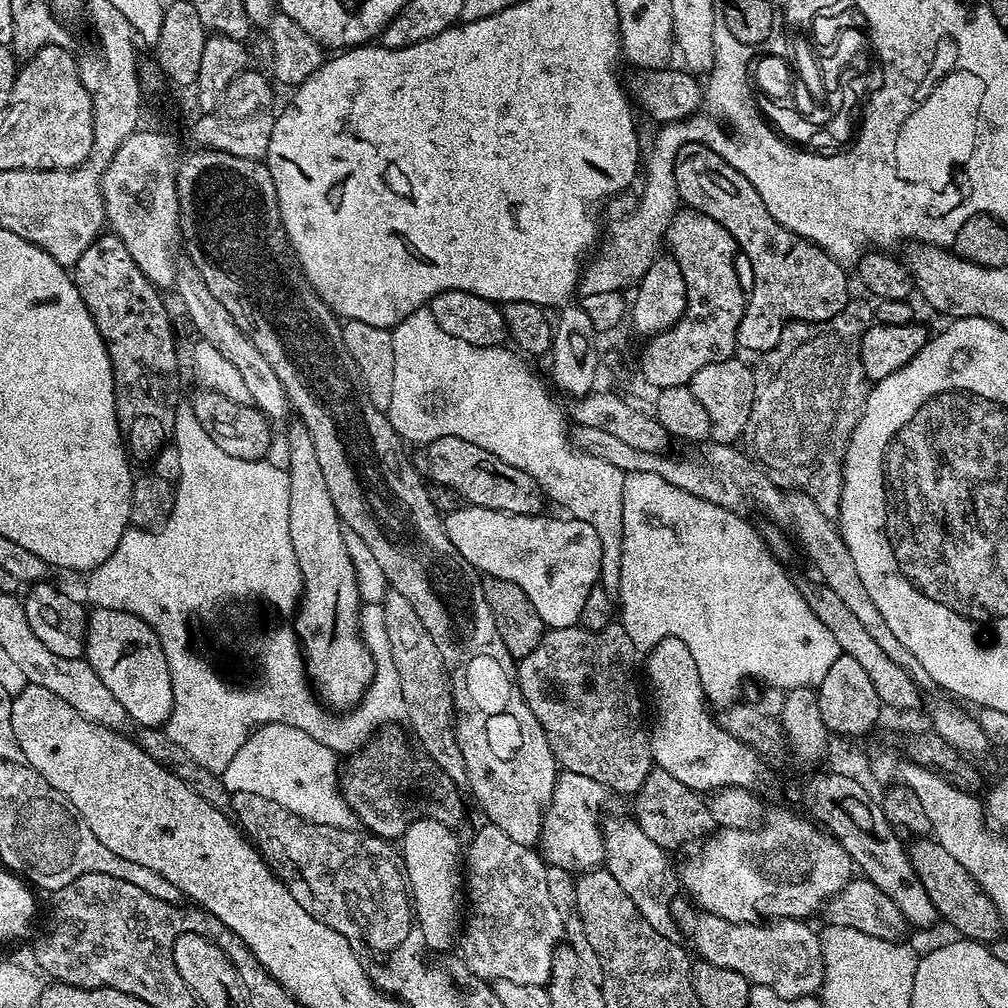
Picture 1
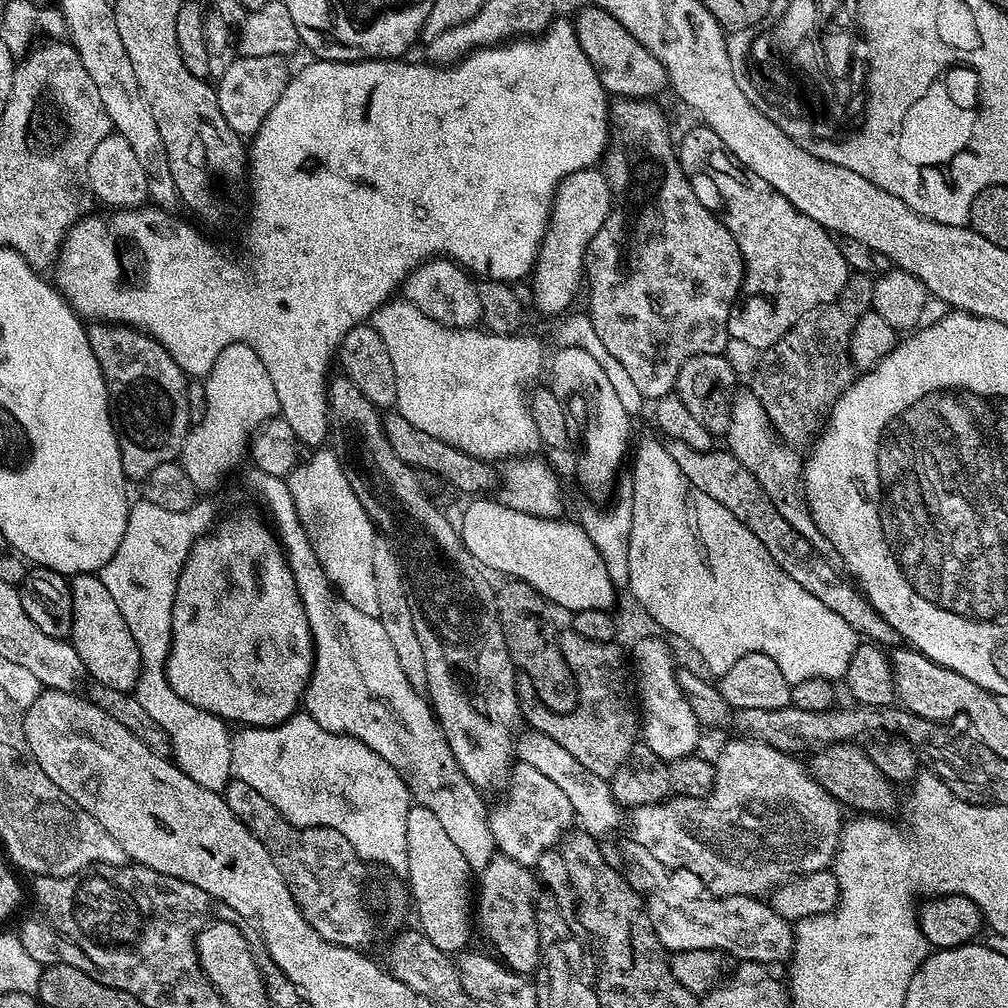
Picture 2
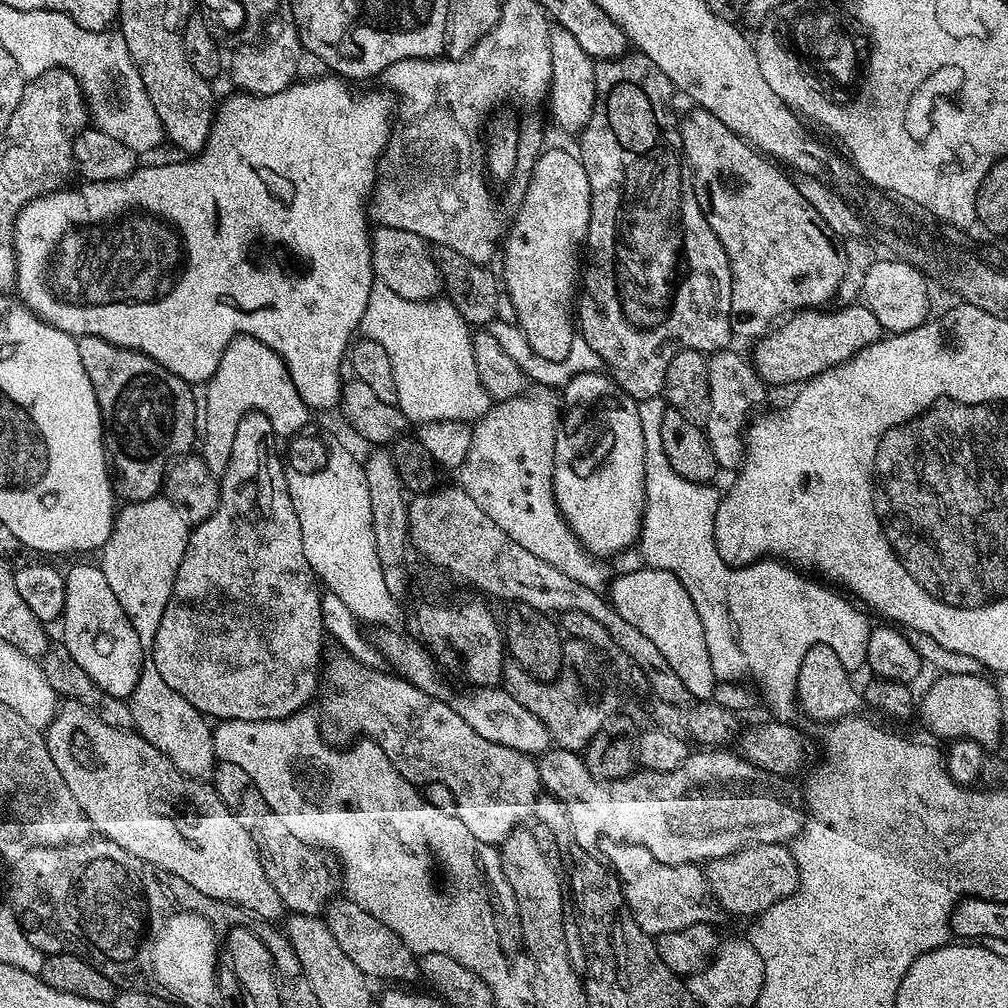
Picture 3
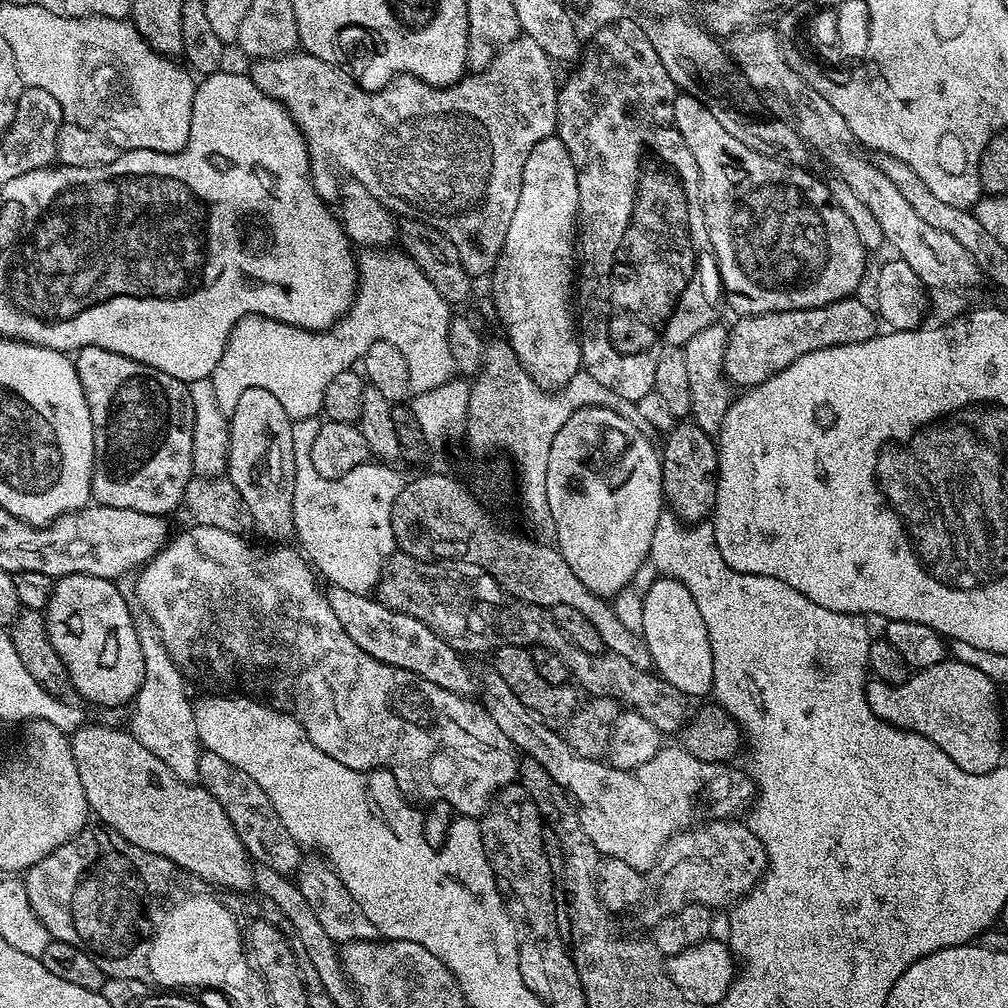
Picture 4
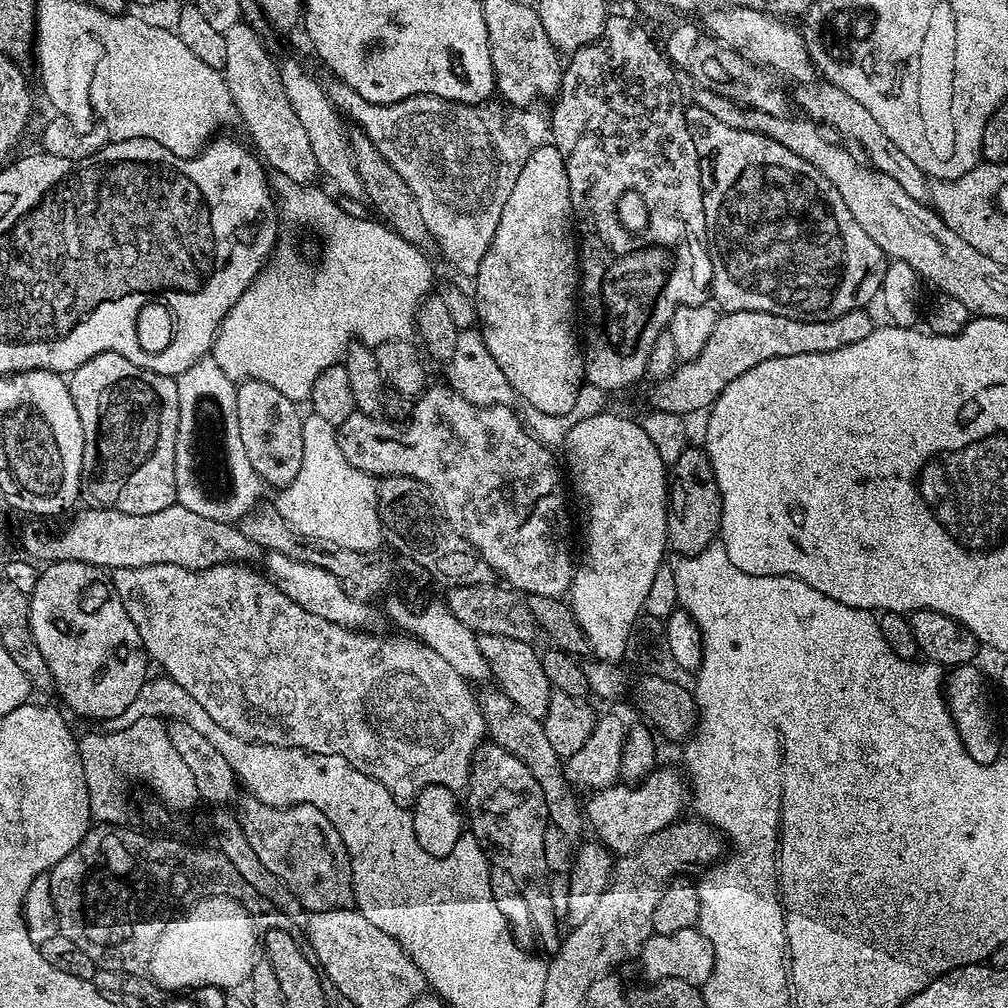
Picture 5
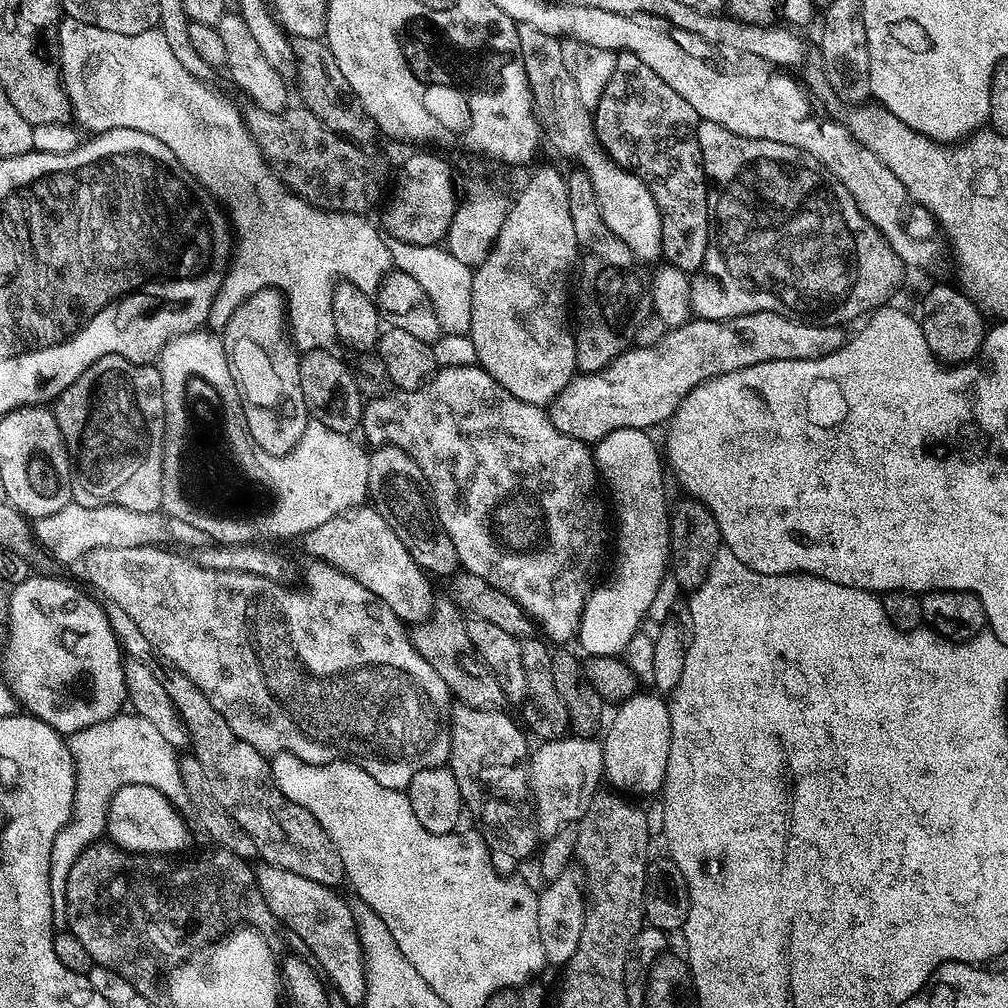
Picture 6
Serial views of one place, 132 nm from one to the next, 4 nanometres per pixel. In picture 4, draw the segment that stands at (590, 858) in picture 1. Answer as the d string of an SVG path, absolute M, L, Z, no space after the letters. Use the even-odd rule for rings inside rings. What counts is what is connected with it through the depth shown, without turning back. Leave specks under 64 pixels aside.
M193 523L192 528L180 532L171 537L164 547L139 569L140 577L136 580L136 600L141 604L143 615L149 616L158 630L160 640L166 646L170 658L176 663L181 673L189 674L196 668L200 676L209 676L212 680L228 680L235 672L241 672L244 676L257 676L262 683L268 684L268 692L272 695L271 703L282 712L288 712L304 727L310 742L322 750L322 754L330 754L334 762L342 762L342 766L350 766L354 770L367 772L369 768L382 768L398 782L401 792L413 801L428 800L427 802L443 802L452 807L453 813L461 816L479 818L484 815L492 797L507 784L513 783L518 776L518 753L516 747L498 730L494 718L484 708L483 703L467 696L459 696L456 692L444 690L442 686L436 686L434 682L426 682L426 678L418 678L410 670L402 670L398 666L390 666L386 662L378 662L366 650L359 648L342 630L342 622L338 622L334 610L330 610L330 602L327 595L316 585L317 573L311 563L295 547L265 546L260 544L247 544L243 535L218 530L218 526L202 526Z

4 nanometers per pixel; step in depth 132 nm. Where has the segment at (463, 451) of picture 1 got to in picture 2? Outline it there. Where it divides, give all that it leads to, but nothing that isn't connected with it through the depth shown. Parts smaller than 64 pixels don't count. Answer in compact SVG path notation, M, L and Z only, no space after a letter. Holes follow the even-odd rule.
M395 410L389 411L383 417L383 421L384 433L390 446L394 446L394 454L398 454L398 458L402 458L402 462L406 462L411 468L440 475L448 486L461 488L464 492L472 492L468 494L488 494L491 493L488 492L491 488L493 491L497 487L498 472L497 469L496 472L492 469L495 467L489 461L466 454L458 450L458 446L450 446L442 442L442 438L425 434L423 430L418 430L418 426L406 422L406 418L402 418L402 414Z

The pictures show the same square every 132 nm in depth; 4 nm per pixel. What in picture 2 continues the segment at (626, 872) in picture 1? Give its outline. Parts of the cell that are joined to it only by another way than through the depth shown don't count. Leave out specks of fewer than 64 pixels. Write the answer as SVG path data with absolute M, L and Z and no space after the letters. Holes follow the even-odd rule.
M535 730L527 731L521 731L515 737L515 759L519 763L534 766L534 770L542 770L542 774L546 774L550 782L555 782L559 786L562 794L566 794L566 799L570 801L575 823L583 831L597 838L604 838L607 832L614 831L620 824L622 809L614 798L611 783L605 777L586 770L586 766L582 766L582 762L578 762L578 758L573 758L564 747L558 746L554 738Z

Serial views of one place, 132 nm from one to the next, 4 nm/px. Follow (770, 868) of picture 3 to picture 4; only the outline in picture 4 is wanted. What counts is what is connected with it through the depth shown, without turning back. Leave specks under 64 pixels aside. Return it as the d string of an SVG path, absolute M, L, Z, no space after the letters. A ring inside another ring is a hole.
M729 818L690 827L671 836L660 849L654 869L659 911L676 912L683 904L701 904L713 910L731 909L764 879L767 870L766 850L747 823Z

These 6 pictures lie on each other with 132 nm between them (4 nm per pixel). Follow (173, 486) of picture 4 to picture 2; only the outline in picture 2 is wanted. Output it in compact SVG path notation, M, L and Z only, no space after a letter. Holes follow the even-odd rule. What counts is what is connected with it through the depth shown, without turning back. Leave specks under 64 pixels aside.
M92 322L87 325L90 350L98 358L108 391L108 409L122 454L122 470L129 481L143 482L150 470L173 463L188 437L186 373L154 339L126 324Z

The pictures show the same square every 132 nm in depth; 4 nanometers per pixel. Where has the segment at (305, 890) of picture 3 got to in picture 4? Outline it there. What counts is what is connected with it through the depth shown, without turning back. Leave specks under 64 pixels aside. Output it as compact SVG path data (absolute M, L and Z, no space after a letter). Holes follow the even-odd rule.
M201 751L198 774L200 787L206 789L214 798L218 798L218 806L226 810L226 818L230 818L249 857L257 865L269 867L270 870L283 874L295 873L302 859L301 845L293 829L282 826L282 818L278 818L278 810L274 810L270 798L266 798L266 790L262 790L262 786L258 786L258 782L254 782L250 774L230 766L226 758L213 752Z

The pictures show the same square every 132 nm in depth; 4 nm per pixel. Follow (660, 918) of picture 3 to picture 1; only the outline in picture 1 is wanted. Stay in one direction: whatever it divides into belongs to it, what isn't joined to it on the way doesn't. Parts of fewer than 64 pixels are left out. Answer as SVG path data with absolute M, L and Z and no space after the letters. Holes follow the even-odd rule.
M677 903L674 908L676 927L692 939L691 947L694 952L696 947L695 955L700 960L738 970L749 984L766 986L774 990L778 998L796 1000L800 996L816 996L824 985L822 946L817 929L812 929L811 923L785 918L758 924L735 924L703 910L696 913L682 904Z

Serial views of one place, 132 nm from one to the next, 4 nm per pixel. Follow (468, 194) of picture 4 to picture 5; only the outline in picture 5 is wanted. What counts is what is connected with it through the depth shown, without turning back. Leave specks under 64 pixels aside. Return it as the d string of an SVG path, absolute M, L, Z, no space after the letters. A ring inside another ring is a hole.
M241 22L230 26L230 30L223 34L226 38L224 81L228 84L239 123L244 123L248 131L247 139L275 173L299 184L312 184L317 179L318 169L314 150L310 150L310 138L306 138L306 130L302 122L298 122L298 114L294 114L290 107L286 90L282 90L280 69L277 61L272 61L271 54L264 49L261 33L247 22ZM340 84L337 89L334 96L343 115L365 132L378 154L410 186L433 241L439 244L440 240L445 258L456 264L462 275L476 277L490 242L494 242L502 206L506 206L526 158L549 139L549 113L539 112L536 106L513 106L507 102L459 104L437 96L411 96L393 104L371 104L350 86Z

